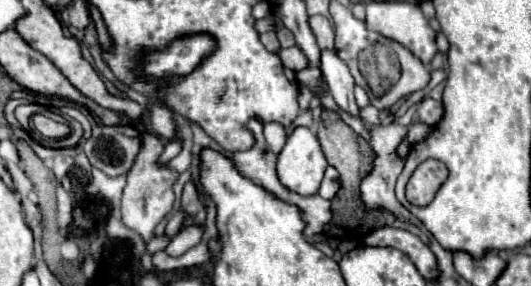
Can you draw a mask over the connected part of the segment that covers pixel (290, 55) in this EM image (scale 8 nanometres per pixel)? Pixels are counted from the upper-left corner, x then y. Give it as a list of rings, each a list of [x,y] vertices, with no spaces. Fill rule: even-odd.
[[[296,46],[286,48],[286,50],[282,48],[278,56],[282,58],[282,64],[284,64],[286,68],[294,70],[294,72],[298,72],[298,70],[302,70],[302,68],[306,66],[306,56],[304,56],[302,52],[300,52],[300,56],[298,56],[298,48],[296,48]],[[298,60],[300,60],[300,64],[298,64]]]

